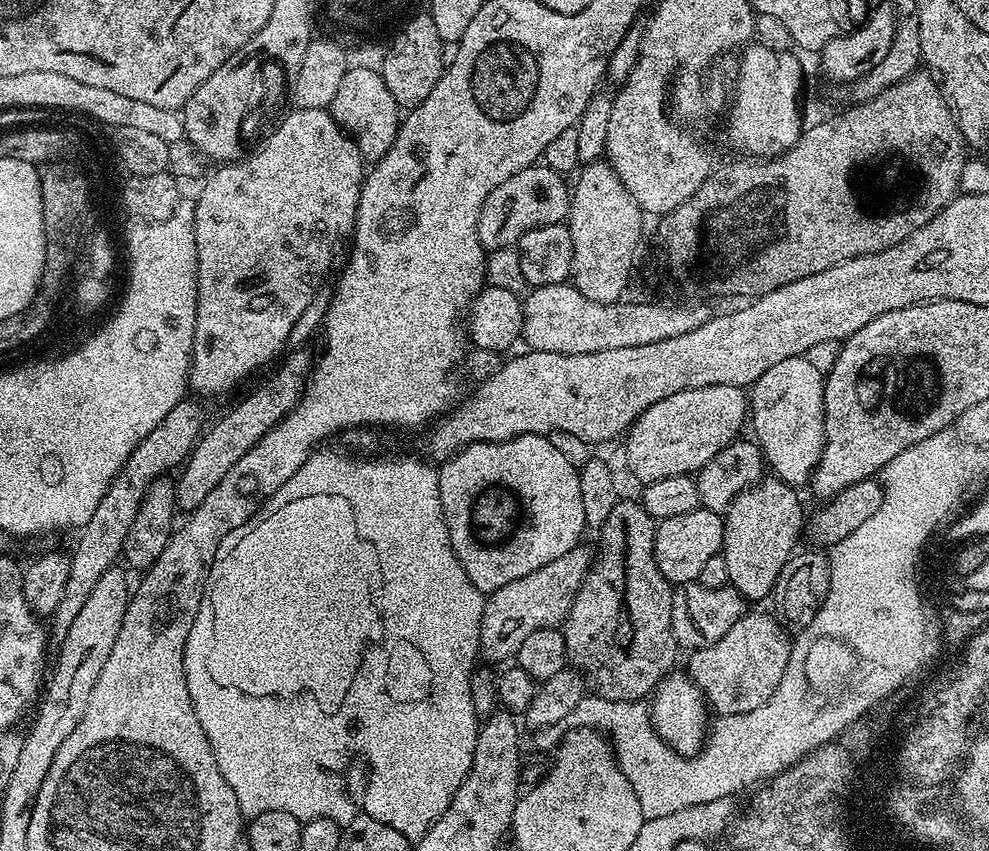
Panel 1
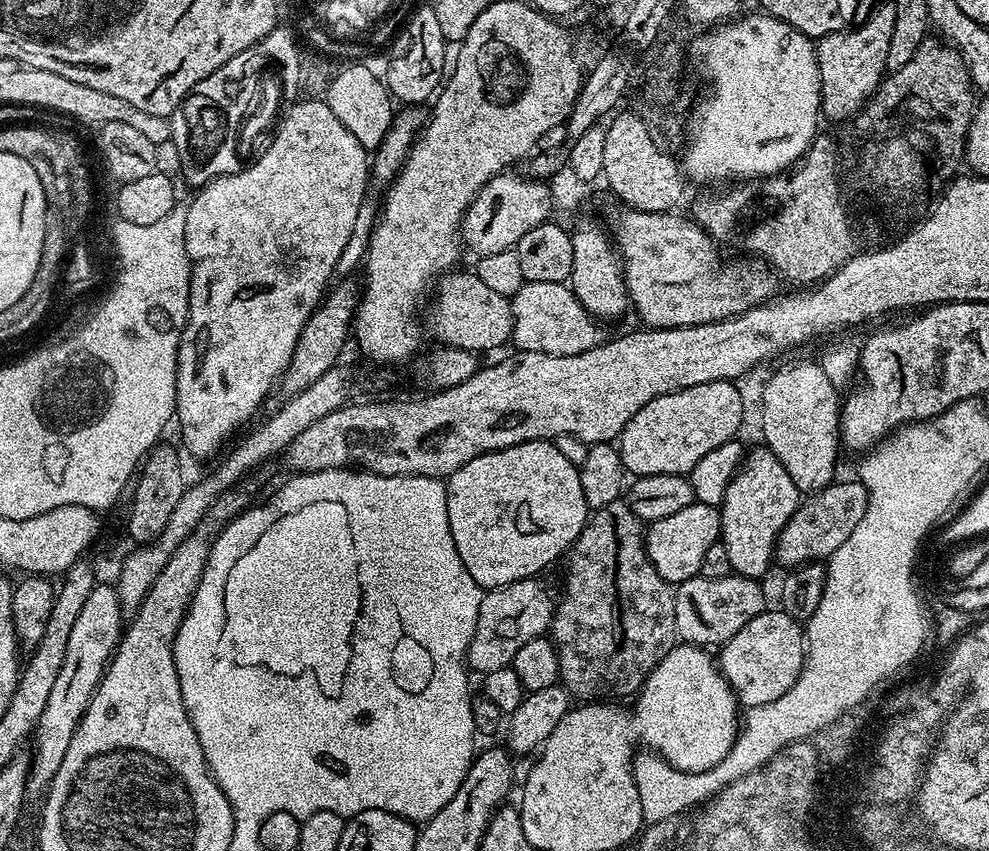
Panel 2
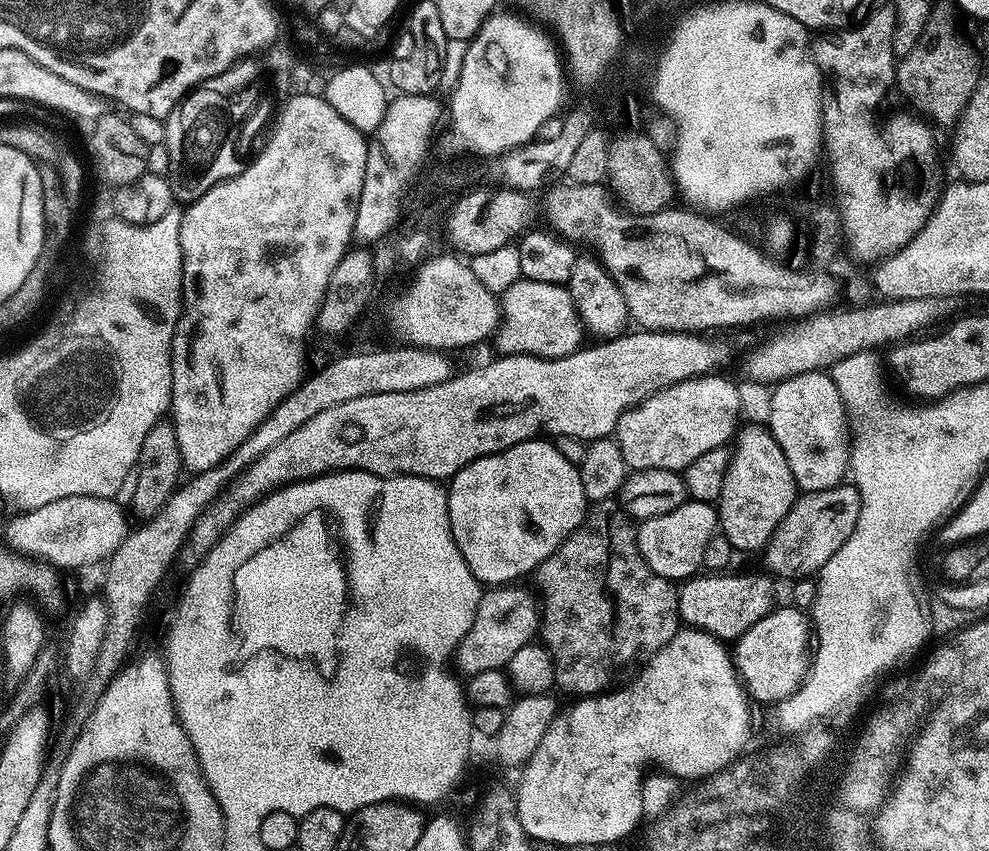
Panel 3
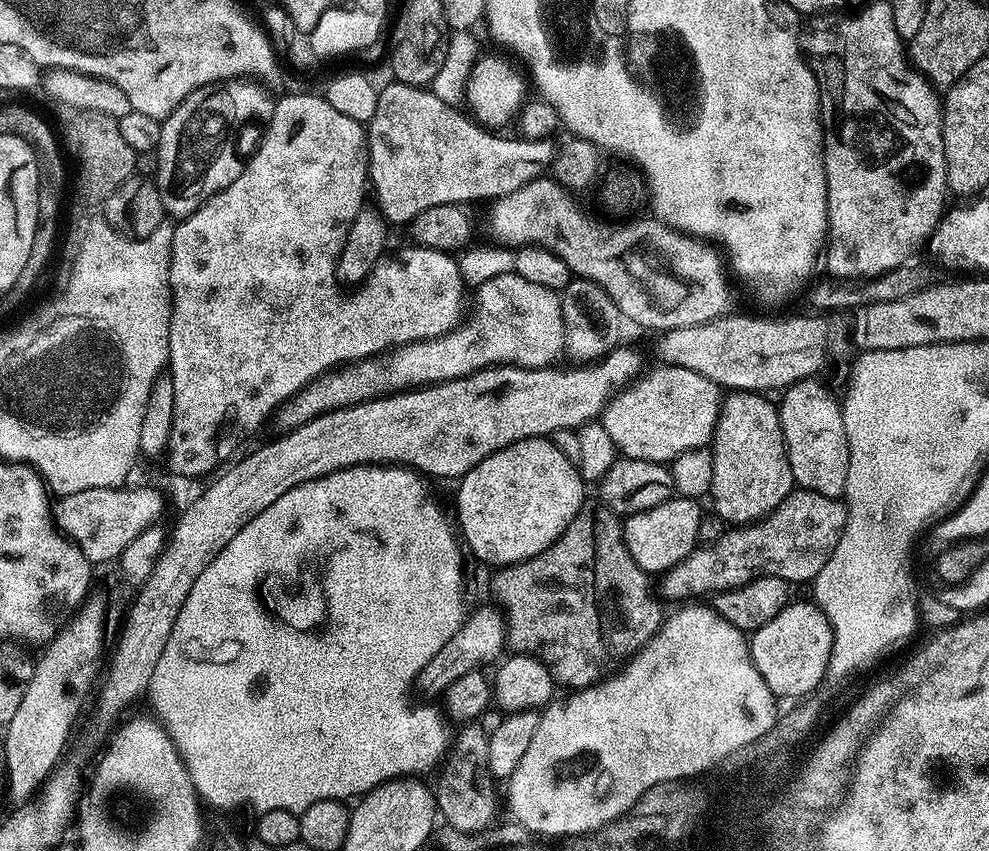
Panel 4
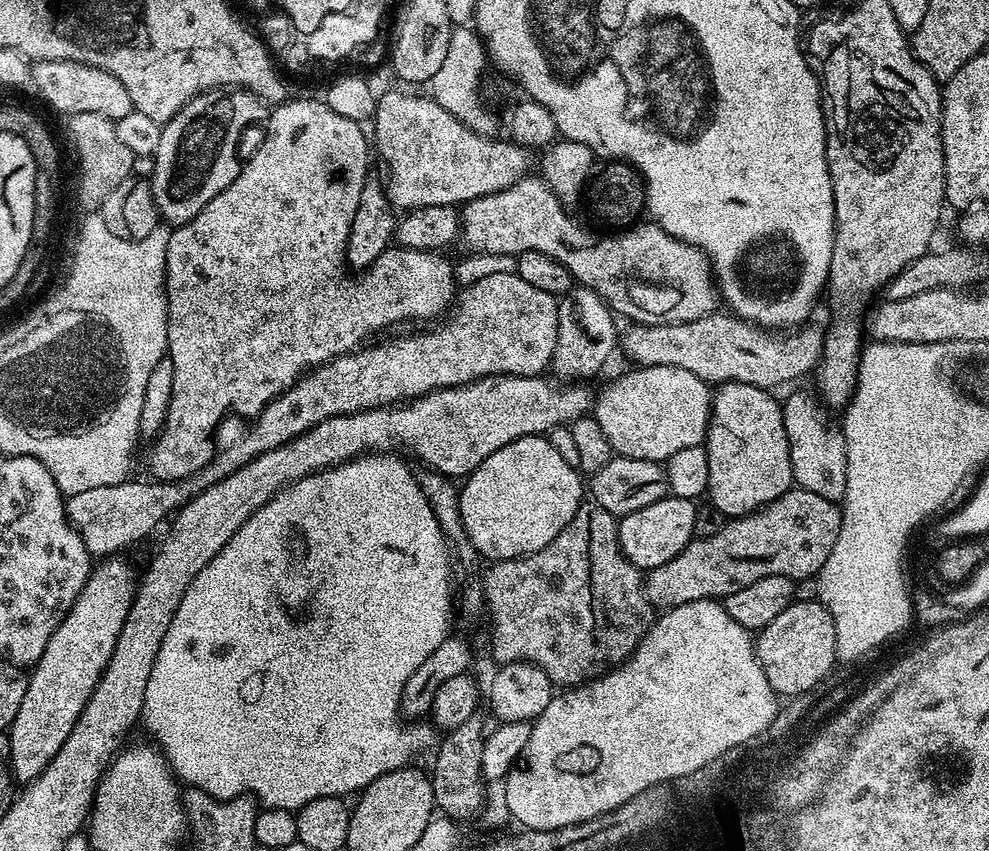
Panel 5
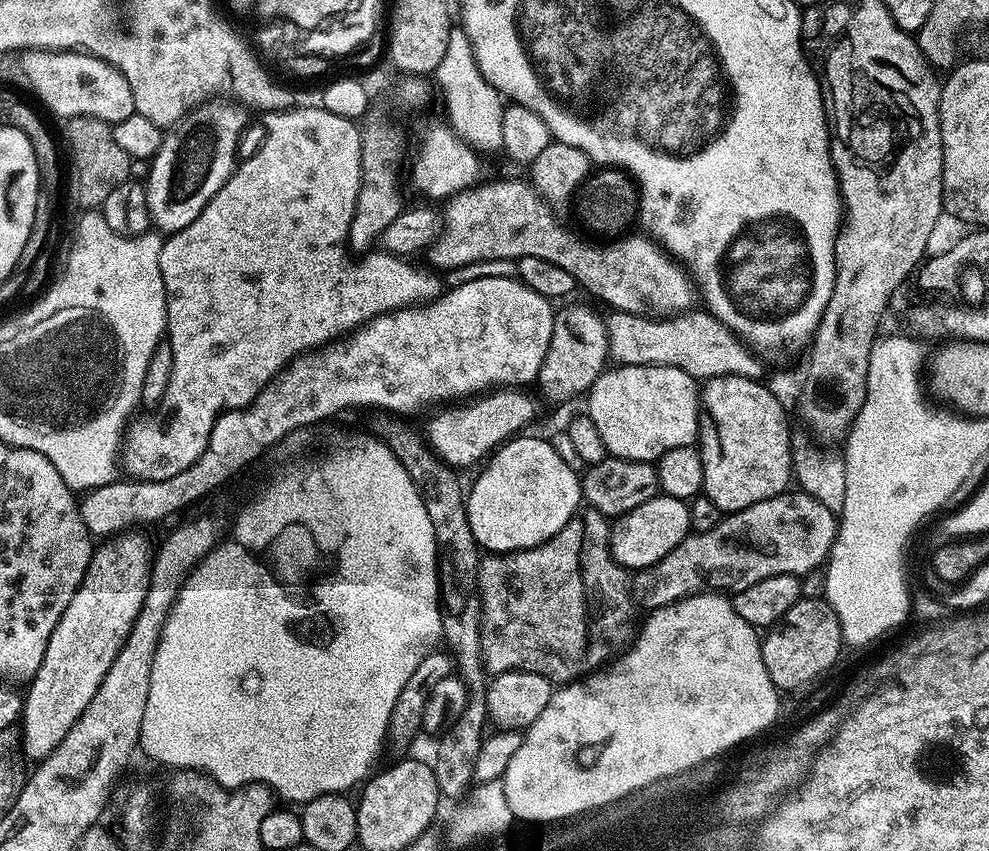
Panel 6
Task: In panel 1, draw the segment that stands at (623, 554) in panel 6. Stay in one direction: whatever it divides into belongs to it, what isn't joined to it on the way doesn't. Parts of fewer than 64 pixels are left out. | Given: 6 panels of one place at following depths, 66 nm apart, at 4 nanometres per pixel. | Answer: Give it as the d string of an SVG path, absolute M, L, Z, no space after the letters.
M698 507L690 510L690 514L678 514L674 518L666 518L657 523L656 537L654 538L654 558L658 562L658 570L662 570L662 574L668 579L668 583L673 586L699 581L702 574L702 566L710 558L721 555L723 547L724 518L721 513L711 512L705 508Z

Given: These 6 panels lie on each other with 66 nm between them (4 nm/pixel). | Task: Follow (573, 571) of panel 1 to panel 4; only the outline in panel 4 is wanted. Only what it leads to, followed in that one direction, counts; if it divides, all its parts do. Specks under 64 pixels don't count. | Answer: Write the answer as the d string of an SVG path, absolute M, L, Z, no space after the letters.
M484 604L481 608L476 608L467 613L463 626L426 662L426 666L420 672L418 688L424 692L443 693L446 688L451 686L464 674L470 673L476 669L487 669L487 664L495 665L501 659L502 653L506 648L506 616L499 607L491 608L490 605Z

